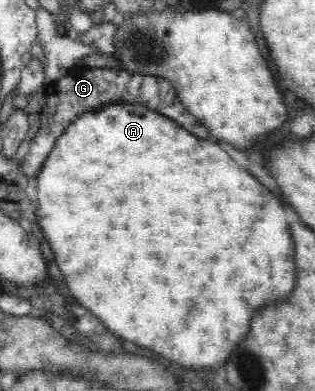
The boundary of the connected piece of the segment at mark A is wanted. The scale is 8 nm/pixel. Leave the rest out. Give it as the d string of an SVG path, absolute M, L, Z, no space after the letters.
M112 103L107 106L96 107L96 109L87 110L83 114L80 114L77 118L67 124L64 133L61 134L56 140L56 145L52 148L52 151L46 158L40 173L37 175L37 194L40 202L39 210L36 212L36 217L39 227L44 231L44 237L48 239L48 243L52 245L53 255L55 255L56 263L60 268L60 271L64 273L66 277L66 283L74 295L74 299L86 307L88 311L92 311L114 335L130 341L130 343L136 343L140 347L146 347L147 350L158 354L164 360L178 364L184 367L184 369L218 369L224 365L224 361L228 361L228 353L232 353L232 349L236 349L236 345L244 339L244 333L248 333L248 325L252 323L252 313L256 313L256 309L260 309L260 305L268 305L268 301L280 301L280 297L288 297L288 293L292 293L292 285L296 283L296 267L294 267L294 249L292 249L293 239L289 227L289 215L285 206L274 198L272 192L268 191L266 187L262 187L254 177L250 177L248 172L242 171L228 155L226 151L222 151L222 148L214 143L208 143L208 141L202 141L194 135L190 135L190 132L184 131L182 126L179 126L175 121L168 119L164 114L159 114L155 110L149 110L147 106L140 104L124 104L124 103Z

